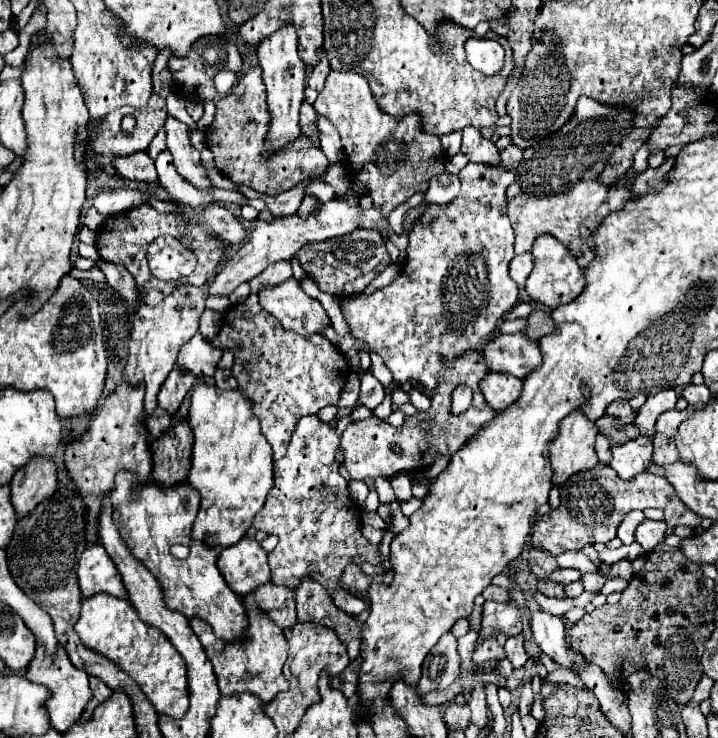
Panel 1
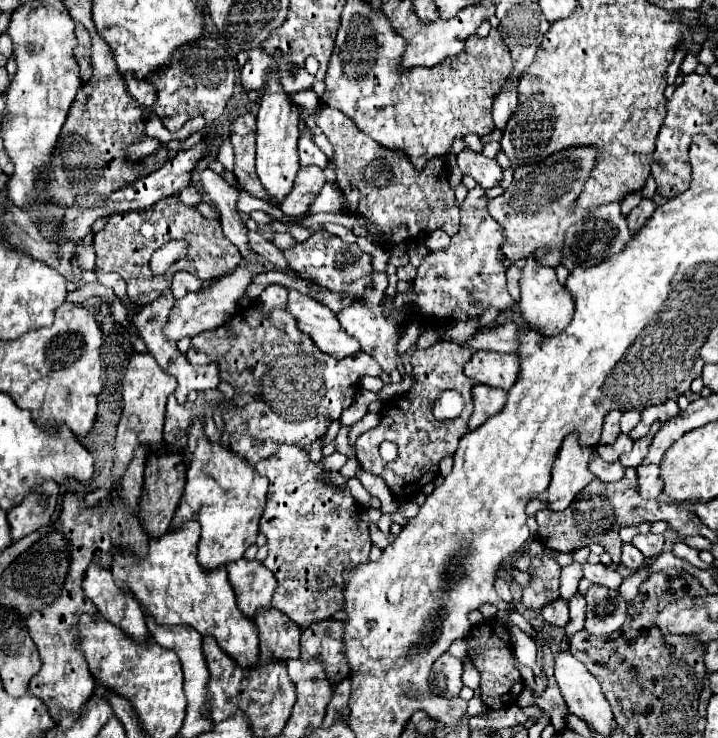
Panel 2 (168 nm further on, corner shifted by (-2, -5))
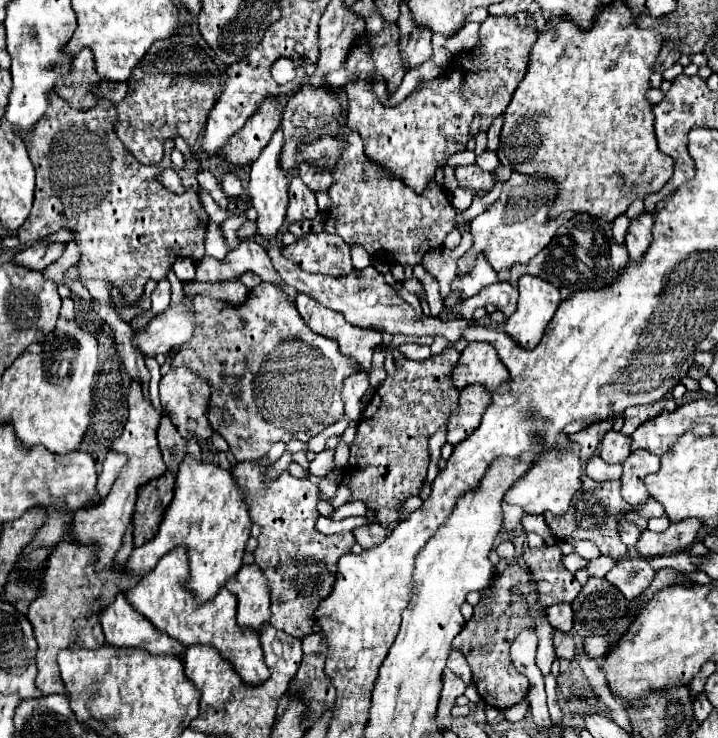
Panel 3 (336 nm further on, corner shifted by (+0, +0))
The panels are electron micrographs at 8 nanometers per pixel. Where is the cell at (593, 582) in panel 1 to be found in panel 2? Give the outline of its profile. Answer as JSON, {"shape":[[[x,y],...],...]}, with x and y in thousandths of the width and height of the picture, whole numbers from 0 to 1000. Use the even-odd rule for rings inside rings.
{"shape":[[[825,793],[816,804],[816,847],[813,852],[827,860],[855,858],[872,836],[872,814],[861,801]]]}

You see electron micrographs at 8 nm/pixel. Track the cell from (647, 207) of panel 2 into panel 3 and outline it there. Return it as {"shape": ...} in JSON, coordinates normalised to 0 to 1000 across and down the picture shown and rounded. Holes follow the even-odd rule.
{"shape":[[[897,287],[894,293],[877,301],[877,309],[872,317],[872,339],[880,355],[891,355],[891,350],[897,347],[897,339],[903,339],[908,328],[908,304],[911,304],[911,293],[905,287]]]}

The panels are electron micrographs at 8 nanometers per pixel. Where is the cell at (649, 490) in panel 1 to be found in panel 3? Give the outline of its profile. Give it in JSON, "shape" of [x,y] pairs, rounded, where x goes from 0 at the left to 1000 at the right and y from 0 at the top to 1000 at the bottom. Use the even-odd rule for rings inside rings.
{"shape":[[[822,648],[811,650],[811,661],[802,669],[802,675],[797,675],[797,686],[791,688],[788,696],[783,699],[769,699],[769,696],[758,696],[760,710],[766,713],[766,718],[774,724],[774,729],[780,734],[791,734],[791,737],[805,737],[808,732],[822,732],[827,734],[836,748],[841,753],[850,753],[855,759],[864,759],[872,753],[872,740],[861,737],[861,696],[864,694],[877,694],[880,686],[869,680],[869,675],[864,672],[864,653],[861,650],[850,650],[850,653],[827,653]]]}

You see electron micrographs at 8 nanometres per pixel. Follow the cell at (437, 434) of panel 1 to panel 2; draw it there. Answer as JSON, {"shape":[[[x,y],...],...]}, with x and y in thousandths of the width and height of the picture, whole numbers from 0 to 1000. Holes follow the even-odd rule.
{"shape":[[[618,459],[593,476],[577,476],[571,484],[571,492],[577,497],[577,508],[582,519],[571,530],[546,538],[543,543],[535,543],[535,551],[529,560],[532,573],[524,581],[515,581],[496,595],[496,617],[504,636],[532,646],[540,663],[546,665],[549,676],[568,676],[571,671],[585,668],[591,657],[602,654],[610,644],[610,627],[618,619],[630,619],[632,611],[638,608],[638,598],[643,595],[646,587],[652,587],[652,568],[660,554],[657,524],[663,522],[657,519],[655,511],[646,508],[646,497],[655,486],[657,486],[655,470],[643,470]],[[618,527],[638,527],[649,541],[649,551],[646,551],[646,560],[635,568],[607,570],[602,562],[602,551],[610,533]],[[532,598],[546,598],[554,603],[557,617],[552,625],[538,627],[529,619],[526,603]]]}

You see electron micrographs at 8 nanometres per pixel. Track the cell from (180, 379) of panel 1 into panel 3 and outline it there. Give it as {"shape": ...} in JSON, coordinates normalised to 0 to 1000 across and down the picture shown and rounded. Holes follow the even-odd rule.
{"shape":[[[231,561],[226,564],[223,577],[220,577],[220,602],[223,602],[228,629],[240,642],[248,640],[248,631],[256,623],[256,618],[267,615],[273,623],[279,623],[279,615],[281,615],[276,599],[273,596],[256,596],[248,588],[248,583],[240,577],[240,572]]]}

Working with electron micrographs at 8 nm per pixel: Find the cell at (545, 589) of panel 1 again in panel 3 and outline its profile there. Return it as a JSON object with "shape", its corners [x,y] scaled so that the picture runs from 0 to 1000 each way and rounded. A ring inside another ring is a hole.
{"shape":[[[774,818],[763,824],[763,843],[769,851],[794,856],[797,854],[797,824],[794,818]]]}

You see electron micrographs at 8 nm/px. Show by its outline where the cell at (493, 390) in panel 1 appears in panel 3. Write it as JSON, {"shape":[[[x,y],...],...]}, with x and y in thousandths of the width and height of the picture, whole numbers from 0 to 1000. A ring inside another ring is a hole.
{"shape":[[[657,520],[649,523],[641,531],[641,545],[638,553],[630,561],[630,569],[624,569],[624,602],[635,604],[638,599],[649,596],[666,577],[671,569],[674,556],[682,547],[682,531],[669,523],[669,520]]]}

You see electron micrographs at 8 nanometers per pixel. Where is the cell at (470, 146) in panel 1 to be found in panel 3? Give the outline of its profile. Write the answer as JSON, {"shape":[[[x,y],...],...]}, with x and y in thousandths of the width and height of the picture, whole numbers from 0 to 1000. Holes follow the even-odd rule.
{"shape":[[[657,222],[657,225],[638,225],[635,228],[635,244],[638,244],[638,252],[655,255],[663,263],[666,260],[680,260],[688,252],[688,236],[685,233],[674,233],[663,222]]]}

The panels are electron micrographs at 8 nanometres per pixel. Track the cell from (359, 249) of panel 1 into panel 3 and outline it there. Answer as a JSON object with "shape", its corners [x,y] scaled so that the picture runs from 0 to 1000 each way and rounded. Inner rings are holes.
{"shape":[[[457,314],[426,317],[415,322],[407,333],[398,333],[393,344],[426,369],[479,374],[493,363],[482,328]]]}

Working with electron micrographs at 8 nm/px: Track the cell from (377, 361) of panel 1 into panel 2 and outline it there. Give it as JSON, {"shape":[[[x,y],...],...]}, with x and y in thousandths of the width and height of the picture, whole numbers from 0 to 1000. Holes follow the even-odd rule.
{"shape":[[[384,383],[373,386],[365,394],[362,405],[348,419],[340,421],[337,435],[331,435],[329,440],[331,459],[323,467],[304,467],[304,457],[298,457],[298,449],[284,449],[281,454],[273,454],[267,459],[267,467],[259,478],[259,484],[270,495],[301,489],[306,497],[306,511],[326,524],[329,554],[312,560],[312,573],[320,589],[320,606],[351,630],[382,617],[387,606],[396,600],[426,608],[435,598],[440,598],[446,589],[454,587],[460,570],[474,568],[476,557],[487,551],[499,530],[501,511],[532,508],[532,497],[526,497],[526,489],[518,481],[510,481],[507,476],[501,476],[493,484],[479,484],[479,486],[471,486],[465,481],[446,476],[435,465],[435,459],[429,459],[429,454],[415,449],[409,430],[398,424],[398,408],[401,408],[398,402],[401,402],[398,389],[384,386]]]}

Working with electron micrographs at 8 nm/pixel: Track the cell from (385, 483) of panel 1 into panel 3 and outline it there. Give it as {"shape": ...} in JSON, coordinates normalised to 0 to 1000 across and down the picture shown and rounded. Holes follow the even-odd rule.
{"shape":[[[476,653],[476,661],[474,660],[469,663],[469,668],[461,679],[462,687],[467,691],[474,686],[479,684],[481,682],[483,682],[487,673],[489,664],[486,660],[483,661],[482,659],[485,659],[485,656],[482,656],[481,653]]]}

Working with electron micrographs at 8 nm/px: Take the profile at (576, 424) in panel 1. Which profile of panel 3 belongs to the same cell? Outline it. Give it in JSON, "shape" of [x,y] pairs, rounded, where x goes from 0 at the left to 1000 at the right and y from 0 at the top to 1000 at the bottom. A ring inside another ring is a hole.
{"shape":[[[794,599],[786,610],[767,608],[752,615],[749,626],[705,667],[702,678],[708,683],[719,683],[730,691],[730,696],[758,696],[769,694],[772,699],[788,696],[794,678],[808,664],[808,634],[811,626],[805,621],[808,604]]]}

